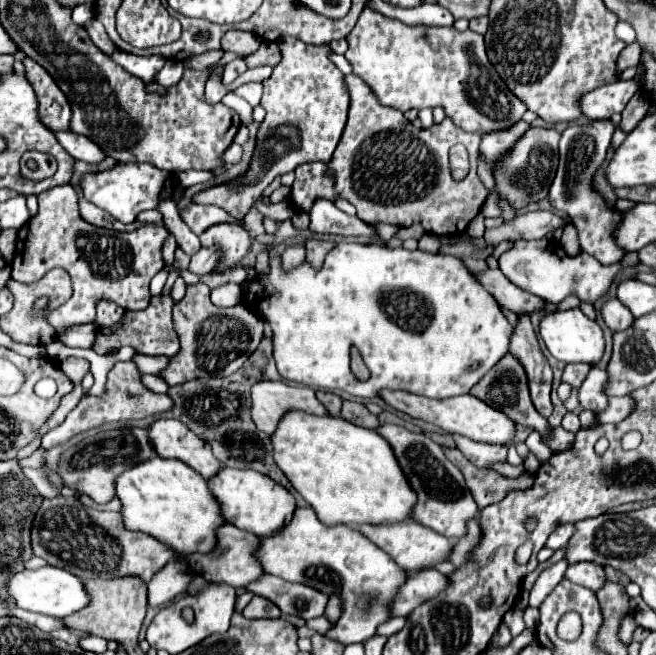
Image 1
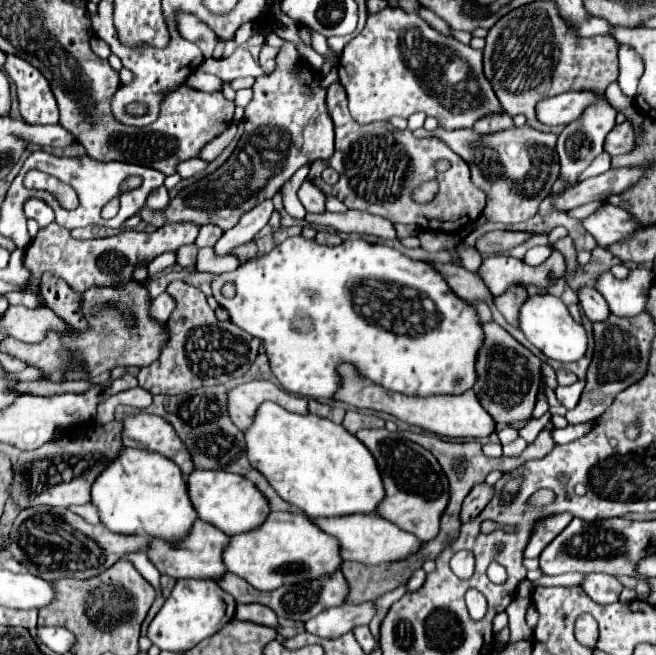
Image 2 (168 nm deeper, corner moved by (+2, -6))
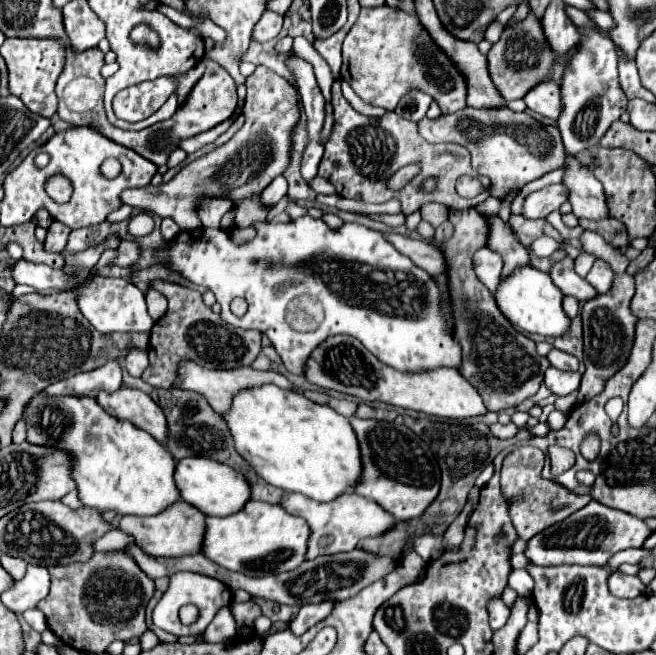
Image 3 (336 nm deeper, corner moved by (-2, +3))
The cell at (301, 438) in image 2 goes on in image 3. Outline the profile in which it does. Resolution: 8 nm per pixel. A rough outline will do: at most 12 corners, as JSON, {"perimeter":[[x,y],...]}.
{"perimeter":[[240,390],[236,452],[318,502],[360,480],[348,418],[296,390]]}

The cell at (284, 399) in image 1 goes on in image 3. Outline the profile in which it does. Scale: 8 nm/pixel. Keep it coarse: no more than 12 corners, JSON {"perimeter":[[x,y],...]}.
{"perimeter":[[192,360],[178,364],[174,386],[206,398],[222,412],[236,392],[278,384],[278,372],[250,366],[210,370]]}

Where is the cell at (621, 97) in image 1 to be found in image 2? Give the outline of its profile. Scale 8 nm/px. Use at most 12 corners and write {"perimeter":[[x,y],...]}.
{"perimeter":[[590,91],[540,101],[538,121],[568,125],[600,101]]}

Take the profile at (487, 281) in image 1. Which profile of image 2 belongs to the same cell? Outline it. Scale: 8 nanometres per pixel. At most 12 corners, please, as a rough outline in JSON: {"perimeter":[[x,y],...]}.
{"perimeter":[[436,263],[452,291],[462,299],[496,299],[476,271]]}

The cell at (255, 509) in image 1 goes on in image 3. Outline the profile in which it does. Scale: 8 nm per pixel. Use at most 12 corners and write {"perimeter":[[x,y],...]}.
{"perimeter":[[182,458],[180,498],[206,516],[248,502],[242,474],[210,458]]}

